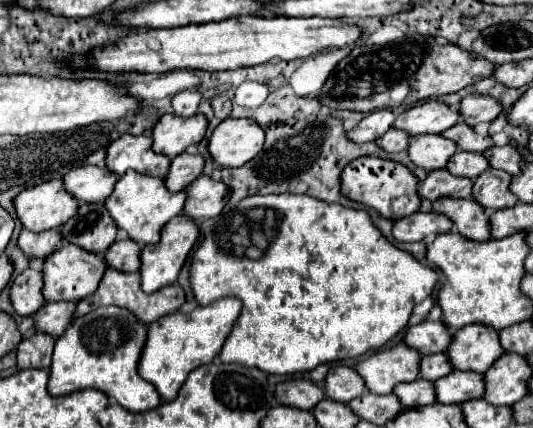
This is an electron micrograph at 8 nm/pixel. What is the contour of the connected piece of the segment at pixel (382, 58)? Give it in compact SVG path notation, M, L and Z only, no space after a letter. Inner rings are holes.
M405 37L399 43L385 47L355 47L331 73L321 91L321 105L327 109L351 109L351 111L375 111L385 107L415 105L427 97L441 97L457 93L481 77L491 77L495 63L485 63L485 59L473 59L469 51L459 45L439 45L435 37Z

